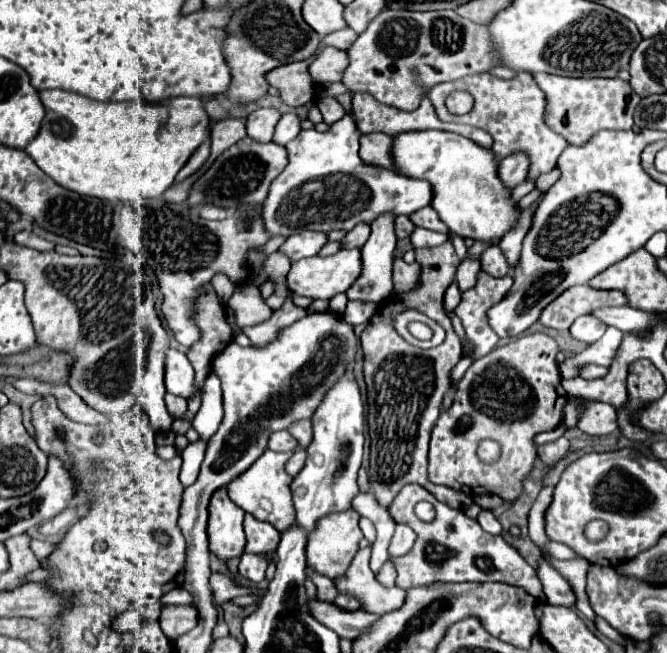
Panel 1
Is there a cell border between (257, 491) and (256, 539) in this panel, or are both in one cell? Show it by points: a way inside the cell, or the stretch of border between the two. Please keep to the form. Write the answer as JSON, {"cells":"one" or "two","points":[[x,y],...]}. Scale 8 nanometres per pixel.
{"cells":"two","points":[[246,514],[250,513],[255,519],[268,521],[277,531],[281,532]]}

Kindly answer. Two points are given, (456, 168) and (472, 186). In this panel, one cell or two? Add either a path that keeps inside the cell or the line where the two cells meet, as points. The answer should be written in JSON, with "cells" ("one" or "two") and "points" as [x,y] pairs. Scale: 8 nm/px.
{"cells":"one","points":[[461,180]]}

